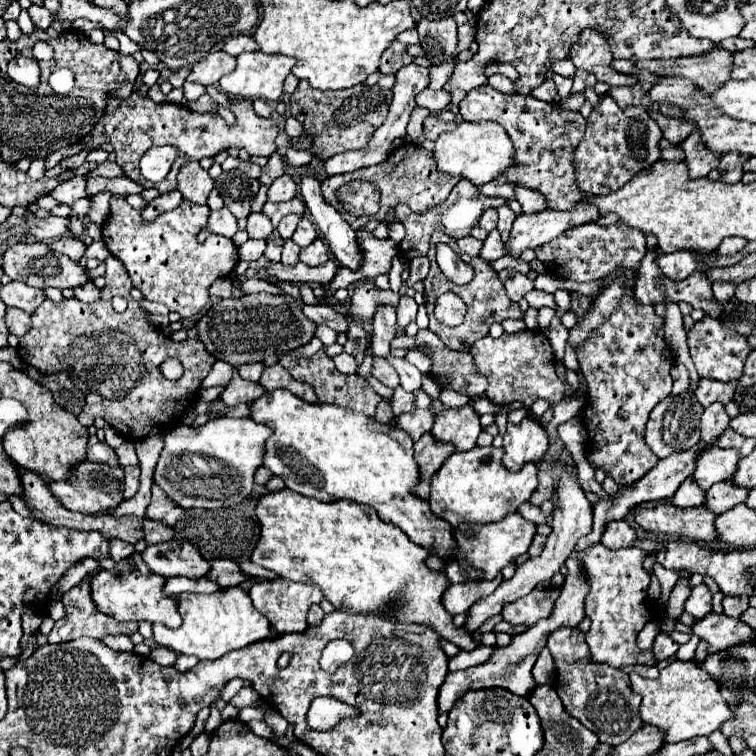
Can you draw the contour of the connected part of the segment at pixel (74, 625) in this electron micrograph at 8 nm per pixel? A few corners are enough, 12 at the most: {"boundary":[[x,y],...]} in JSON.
{"boundary":[[84,576],[62,596],[66,616],[48,634],[50,644],[90,636],[132,636],[136,622],[102,614]]}

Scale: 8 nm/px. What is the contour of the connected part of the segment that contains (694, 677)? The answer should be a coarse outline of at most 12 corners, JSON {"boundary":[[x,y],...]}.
{"boundary":[[674,660],[656,680],[632,672],[644,724],[668,742],[734,718],[718,682]]}

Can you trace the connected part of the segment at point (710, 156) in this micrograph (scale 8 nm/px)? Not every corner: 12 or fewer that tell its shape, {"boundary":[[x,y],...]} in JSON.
{"boundary":[[698,128],[680,144],[692,178],[718,168],[722,154],[706,148]]}

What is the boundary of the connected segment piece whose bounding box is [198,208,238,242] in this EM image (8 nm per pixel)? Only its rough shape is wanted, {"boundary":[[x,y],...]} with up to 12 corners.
{"boundary":[[228,208],[210,212],[208,228],[198,238],[210,232],[232,236],[238,230],[238,222]]}

